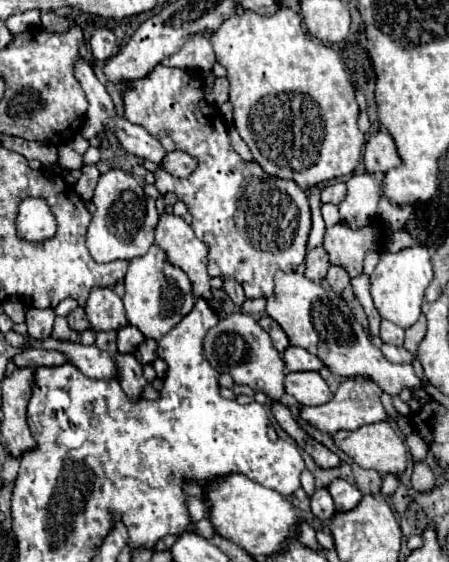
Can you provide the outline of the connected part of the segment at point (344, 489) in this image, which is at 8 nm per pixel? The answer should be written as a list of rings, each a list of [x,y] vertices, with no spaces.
[[[335,479],[327,489],[333,495],[337,511],[351,511],[363,497],[363,493],[357,489],[357,485],[351,485],[343,479]]]

